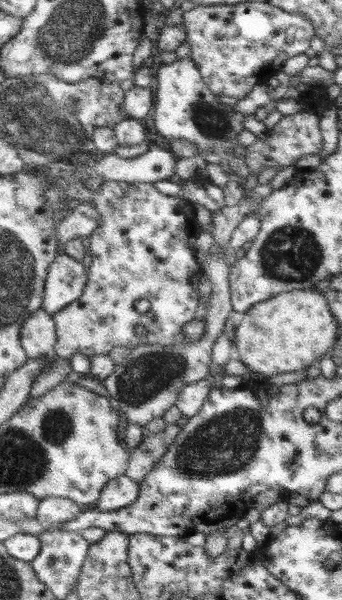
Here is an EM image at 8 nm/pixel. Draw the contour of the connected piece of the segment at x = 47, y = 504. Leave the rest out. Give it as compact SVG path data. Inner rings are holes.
M46 498L41 500L38 512L40 524L48 529L61 529L66 522L78 518L81 508L68 498Z

